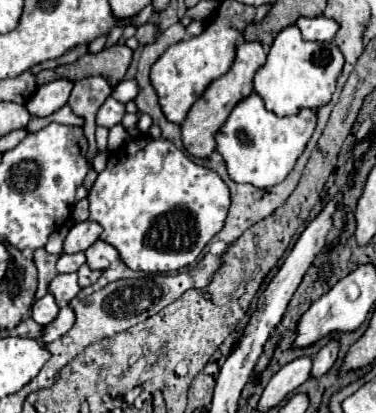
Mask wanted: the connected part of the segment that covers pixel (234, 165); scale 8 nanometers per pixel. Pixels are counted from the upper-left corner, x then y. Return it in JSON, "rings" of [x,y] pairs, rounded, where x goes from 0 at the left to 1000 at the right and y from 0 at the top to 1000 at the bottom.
{"rings":[[[668,225],[657,240],[636,245],[614,269],[604,298],[577,322],[577,366],[593,375],[609,429],[625,443],[662,443],[684,458],[710,458],[747,443],[785,404],[843,303],[843,278],[832,264],[806,264],[774,283],[737,283],[710,269],[699,240]]]}

